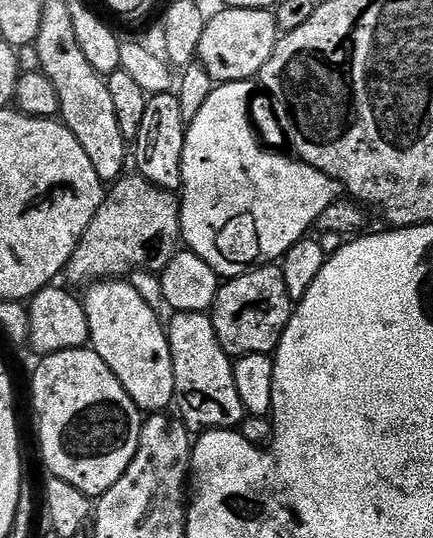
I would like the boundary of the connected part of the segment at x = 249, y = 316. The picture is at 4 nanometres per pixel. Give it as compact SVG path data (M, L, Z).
M269 264L257 266L246 271L245 274L238 275L237 278L227 279L219 287L217 298L210 309L210 317L222 348L233 359L237 359L251 354L272 354L282 340L288 321L292 319L293 309L294 304L290 300L290 292L286 292L283 269L279 265Z

